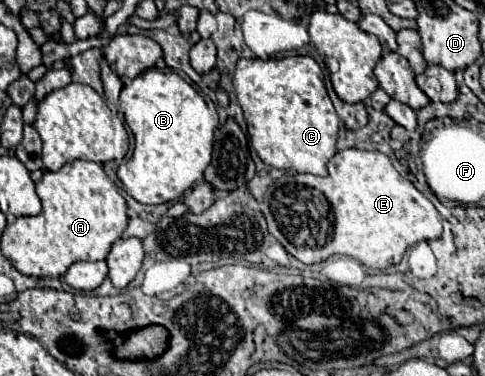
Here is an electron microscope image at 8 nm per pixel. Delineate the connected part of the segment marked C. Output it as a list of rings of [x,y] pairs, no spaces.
[[[284,57],[284,59],[240,59],[234,71],[234,91],[248,125],[250,143],[258,157],[276,169],[294,169],[296,173],[312,173],[326,177],[326,163],[336,153],[336,139],[340,117],[324,87],[324,73],[312,57]]]

